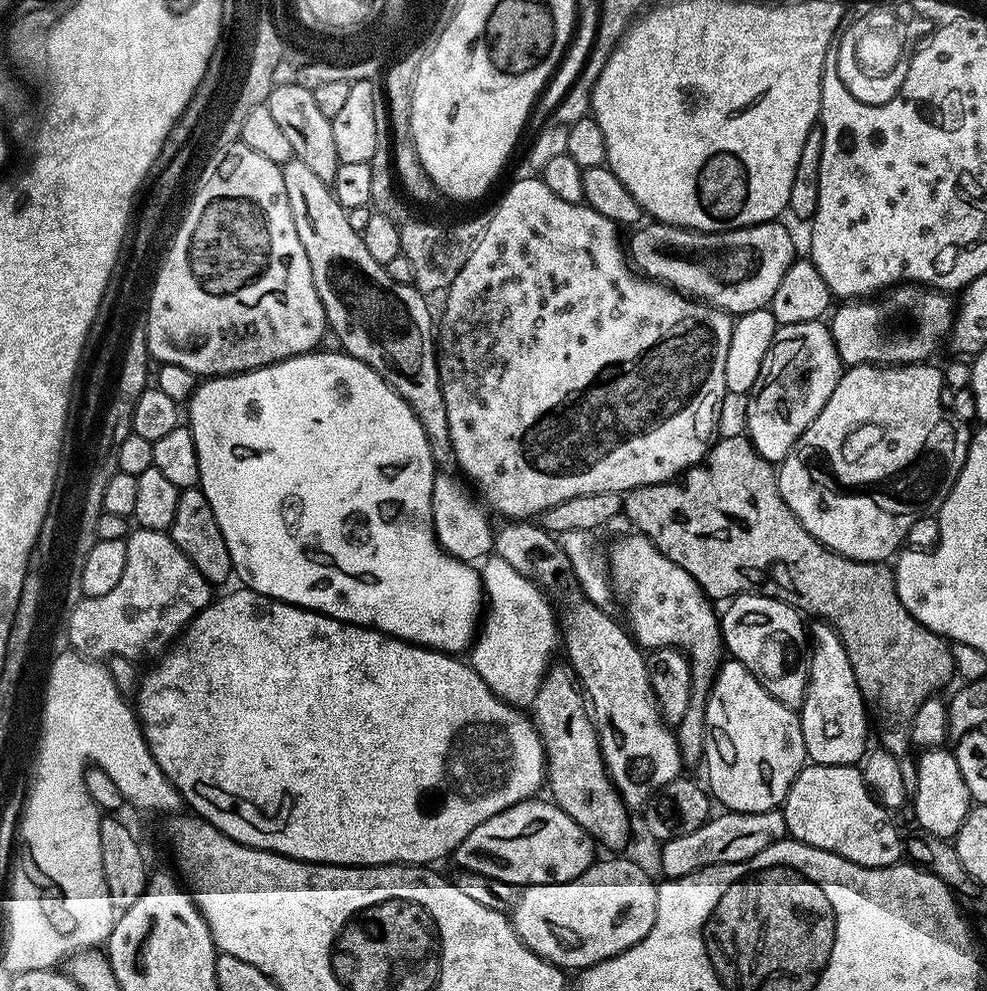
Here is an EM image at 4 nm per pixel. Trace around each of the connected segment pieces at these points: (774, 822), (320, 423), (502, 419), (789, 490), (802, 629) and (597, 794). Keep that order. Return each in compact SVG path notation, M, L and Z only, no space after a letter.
M721 811L713 815L694 834L682 834L673 840L663 841L660 852L660 868L668 878L688 876L700 868L709 868L715 864L737 864L754 858L766 846L777 844L788 836L788 827L783 811L771 812L730 812Z
M313 350L249 372L204 378L197 383L196 391L187 401L186 424L192 429L194 446L198 450L198 487L206 494L210 510L214 510L214 518L218 518L222 538L226 538L226 546L230 550L233 569L248 575L247 583L253 592L261 592L264 596L272 596L300 608L323 612L348 624L363 624L366 628L374 628L410 644L431 646L449 654L460 654L464 647L465 651L473 643L486 600L481 573L477 569L475 572L469 561L454 558L436 541L436 532L432 528L432 491L438 465L432 456L426 430L410 405L370 365L343 350Z
M535 178L535 180L516 180L516 181L514 181L514 182L513 182L513 184L512 184L512 185L510 185L510 186L509 186L509 188L508 188L508 189L506 189L506 190L505 190L505 192L504 192L504 197L502 197L502 198L501 198L501 200L500 200L500 205L498 205L498 206L497 206L497 208L496 208L496 213L494 213L494 214L493 214L493 216L492 216L492 217L490 217L490 218L489 218L489 217L487 217L487 220L486 220L486 223L485 223L485 225L484 225L484 233L483 233L483 234L482 234L482 240L481 240L481 242L480 242L480 243L479 243L479 244L478 244L478 246L477 246L477 249L476 249L476 250L474 250L474 252L473 252L473 253L472 253L472 254L471 254L471 256L470 256L470 258L467 258L467 260L466 260L466 264L465 264L465 265L464 265L464 266L462 266L462 268L461 268L461 269L460 269L460 270L458 270L458 274L457 274L457 276L456 276L456 277L455 277L455 278L454 278L454 279L453 279L453 282L452 282L452 284L451 284L451 285L449 285L449 286L448 286L448 287L447 287L447 289L446 289L446 291L445 291L445 292L444 292L444 293L443 293L443 296L444 296L444 295L445 295L445 296L444 296L444 309L442 309L442 310L441 310L441 312L438 312L438 331L437 331L437 332L436 332L436 333L435 333L435 336L434 336L434 347L435 347L435 349L436 349L436 351L437 351L437 353L438 353L438 363L439 363L439 366L440 366L440 389L441 389L441 390L442 390L442 394L443 394L443 395L444 395L444 397L445 397L445 398L446 398L446 419L447 419L447 420L448 420L448 421L449 421L449 422L450 422L450 442L451 442L451 443L452 443L452 449L453 449L453 450L454 450L454 454L455 454L455 455L456 455L456 464L457 464L457 465L458 465L458 468L461 468L461 470L462 470L462 471L464 471L464 472L465 472L465 474L466 474L466 475L468 475L468 476L469 476L469 478L470 478L470 479L472 479L472 480L473 480L473 482L474 482L474 483L476 483L476 484L477 484L477 486L478 486L478 487L480 487L480 492L481 492L481 494L482 494L482 495L484 495L484 496L485 496L485 498L486 498L486 499L488 499L488 500L489 500L489 502L490 502L490 503L492 503L492 504L493 504L493 506L494 506L494 507L496 507L496 508L497 508L497 510L498 510L498 511L500 511L500 512L501 512L501 514L502 514L502 515L504 515L504 518L511 518L511 519L512 519L512 520L513 520L513 521L516 521L516 522L519 522L519 521L521 521L521 520L523 520L523 519L525 519L525 518L534 518L534 517L537 517L537 516L538 516L538 515L539 515L539 514L543 514L543 512L544 512L544 511L545 511L545 510L546 510L546 509L548 509L548 508L553 508L553 507L554 507L554 506L558 506L558 502L566 502L566 498L578 498L578 494L598 494L598 493L599 493L599 492L601 492L601 491L602 491L602 490L614 490L614 491L615 491L615 492L619 492L619 493L621 493L621 494L627 494L627 493L629 493L629 492L633 492L633 490L635 490L635 489L636 489L636 488L641 488L641 487L642 487L642 486L646 486L646 485L647 485L647 484L667 484L667 483L669 483L669 482L672 482L672 481L675 481L675 479L676 479L676 477L677 477L677 476L679 476L679 475L680 475L680 473L681 473L681 472L683 472L683 471L684 471L684 469L686 469L686 468L692 468L692 467L694 467L694 465L695 465L695 464L699 464L699 463L700 463L700 461L701 461L701 460L703 460L703 459L704 459L704 456L705 456L705 454L707 454L707 452L708 452L708 450L709 450L709 448L711 448L711 447L712 447L712 445L713 445L713 443L714 443L714 441L715 441L715 440L716 440L716 439L717 439L717 436L718 436L718 433L717 433L717 430L716 430L716 423L717 423L717 422L718 422L718 414L719 414L719 413L720 413L720 403L721 403L721 402L722 402L722 398L723 398L723 397L724 397L724 394L725 394L725 392L727 392L727 391L728 391L728 388L727 388L727 386L726 386L726 379L725 379L725 367L726 367L726 354L727 354L727 350L728 350L728 349L729 349L729 347L730 347L730 338L731 338L731 332L732 332L732 328L733 328L733 323L734 323L734 320L733 320L733 317L732 317L732 316L731 316L731 315L729 315L729 313L727 313L727 312L723 312L723 311L722 311L722 309L721 309L721 308L716 308L716 307L714 307L714 305L713 305L713 304L706 304L706 303L704 303L704 301L703 301L703 300L698 300L698 299L695 299L695 298L693 298L693 297L690 297L690 296L686 296L686 295L684 295L684 293L683 293L683 292L677 292L677 291L676 291L676 289L674 289L674 288L669 288L669 287L668 287L668 285L666 285L666 284L661 284L661 283L660 283L660 281L658 281L658 280L650 280L650 279L648 279L648 277L647 277L647 276L645 276L645 275L643 275L643 274L641 274L641 273L640 273L640 272L639 272L639 271L637 271L637 269L636 269L636 268L635 268L635 267L633 267L633 265L632 265L632 264L631 264L631 263L630 263L630 257L629 257L629 255L628 255L628 253L627 253L627 251L626 251L626 248L625 248L625 245L624 245L624 244L623 244L623 243L622 243L622 236L621 236L621 240L620 240L620 232L619 232L619 231L620 231L620 232L621 232L621 229L620 229L620 228L619 228L619 227L618 227L618 225L617 225L617 223L616 223L616 222L614 222L614 221L612 221L612 220L611 220L611 219L610 219L610 218L608 218L608 217L604 217L604 216L603 216L603 215L602 215L602 214L600 214L600 213L599 213L599 212L598 212L598 210L596 210L596 209L594 209L594 208L592 208L592 207L591 207L591 205L589 205L589 204L588 204L588 203L585 203L585 202L579 202L579 203L576 203L576 202L574 202L574 201L566 201L566 199L564 199L564 198L560 198L560 197L559 197L559 196L558 196L558 194L556 194L556 193L555 193L555 192L554 192L554 190L552 190L552 189L551 189L551 188L550 188L550 186L548 186L548 185L546 185L546 184L544 184L544 182L543 182L543 180L542 180L542 179L540 179L540 178Z
M921 362L918 364L906 364L903 366L881 366L879 364L853 364L845 367L840 374L838 386L834 386L834 394L822 406L822 410L806 426L806 430L796 440L796 445L789 450L778 468L778 479L780 482L780 493L786 502L786 506L802 522L802 526L820 541L825 548L845 556L847 560L861 560L878 564L888 562L901 551L904 539L907 538L907 528L916 524L927 512L935 513L943 504L944 499L950 494L950 490L956 484L958 474L966 462L968 453L968 441L970 439L970 428L967 428L956 416L951 416L944 409L944 376L932 365L932 362Z
M741 592L731 597L723 608L718 623L727 655L746 666L746 670L762 682L764 691L778 698L778 702L793 710L803 708L808 689L808 656L806 624L800 621L801 613L786 602L762 596L759 592Z
M556 662L544 673L544 680L531 702L530 715L544 744L546 788L552 791L551 799L578 826L585 828L593 841L608 848L622 847L628 840L630 812L604 768L592 714L571 664Z

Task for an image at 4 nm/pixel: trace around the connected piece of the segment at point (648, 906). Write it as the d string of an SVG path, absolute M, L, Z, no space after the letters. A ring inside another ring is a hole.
M597 859L589 866L584 873L578 878L574 878L570 882L562 882L561 884L529 884L516 897L516 905L512 907L510 919L512 928L516 932L516 937L522 941L530 951L538 954L548 964L555 964L561 970L569 970L568 968L576 968L575 970L583 970L591 964L602 962L606 958L616 956L619 952L625 952L630 946L634 946L638 942L642 942L642 938L646 938L646 934L650 934L650 930L654 926L654 918L656 917L656 890L657 881L652 881L648 877L648 872L640 864L635 864L632 860L600 860Z

